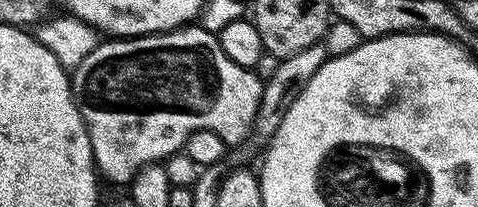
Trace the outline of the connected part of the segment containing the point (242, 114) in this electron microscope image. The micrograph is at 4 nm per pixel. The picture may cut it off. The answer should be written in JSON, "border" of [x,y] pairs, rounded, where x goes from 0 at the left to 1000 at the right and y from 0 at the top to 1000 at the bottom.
{"border":[[[408,111],[362,140],[356,159],[318,159],[312,179],[218,193],[213,208],[203,213],[190,261],[178,266],[167,314],[146,357],[144,386],[149,401],[149,469],[157,483],[157,512],[163,517],[169,575],[182,618],[205,850],[218,879],[222,879],[220,870],[234,874],[236,889],[257,894],[257,903],[272,899],[274,870],[305,797],[347,783],[351,758],[377,734],[389,705],[391,676],[421,623],[433,623],[439,643],[454,647],[477,710],[504,696],[517,657],[521,667],[527,657],[533,618],[533,560],[550,473],[550,391],[540,348],[508,333],[496,304],[487,304],[487,285],[479,285],[479,266],[471,266],[471,246],[462,246],[456,174]]]}

